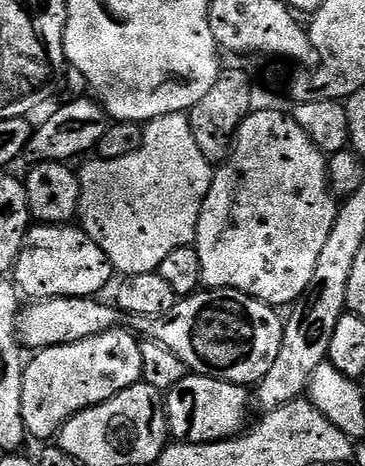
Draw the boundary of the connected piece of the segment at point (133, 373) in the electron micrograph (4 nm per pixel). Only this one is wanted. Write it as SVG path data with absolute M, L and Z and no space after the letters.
M116 325L109 331L102 331L97 333L93 337L85 337L81 341L73 341L72 343L63 343L60 347L44 347L42 349L36 350L35 355L26 360L25 366L23 368L23 420L27 426L28 436L34 437L35 435L39 439L47 439L43 441L51 441L58 436L59 431L65 426L67 422L77 413L84 411L86 407L96 407L101 405L105 401L109 401L117 393L121 393L125 389L129 389L135 383L142 380L143 374L141 373L141 342L138 338L134 339L127 331L122 331L122 326Z

